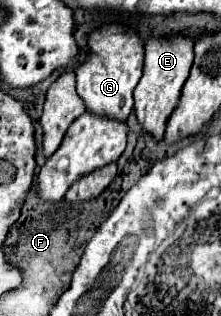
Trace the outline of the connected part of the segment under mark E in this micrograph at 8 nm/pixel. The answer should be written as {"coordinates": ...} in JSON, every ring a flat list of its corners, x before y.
{"coordinates":[[174,37,174,39,164,39,164,41,148,41,146,43,146,57,144,57,144,73,140,83,134,89,134,111,138,117,140,127,158,143,164,137,164,129,168,123,168,117,172,115,172,111,176,109,176,105,180,103,180,95,182,95,182,87,188,79,190,67,192,67,192,59,194,59,194,51,192,51,192,41,182,39,182,37]]}

